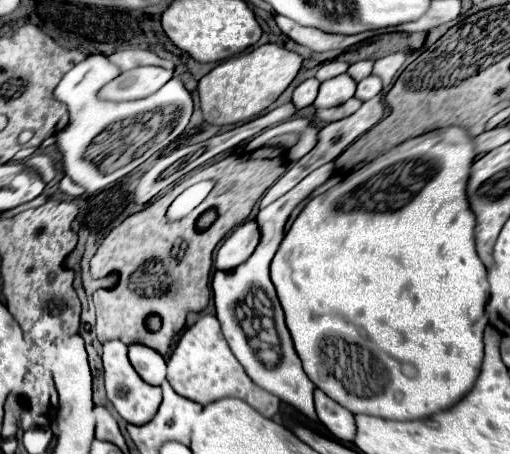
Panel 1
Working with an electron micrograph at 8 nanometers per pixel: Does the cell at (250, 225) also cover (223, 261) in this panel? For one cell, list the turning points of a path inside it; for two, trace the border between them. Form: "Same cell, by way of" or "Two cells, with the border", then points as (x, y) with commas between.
Same cell, by way of (233, 243)

